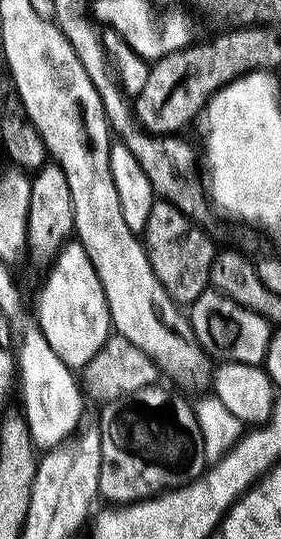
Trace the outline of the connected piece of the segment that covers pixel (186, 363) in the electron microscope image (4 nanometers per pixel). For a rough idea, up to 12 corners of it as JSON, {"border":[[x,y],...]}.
{"border":[[91,84],[41,136],[117,335],[186,388],[212,360],[124,222]]}

